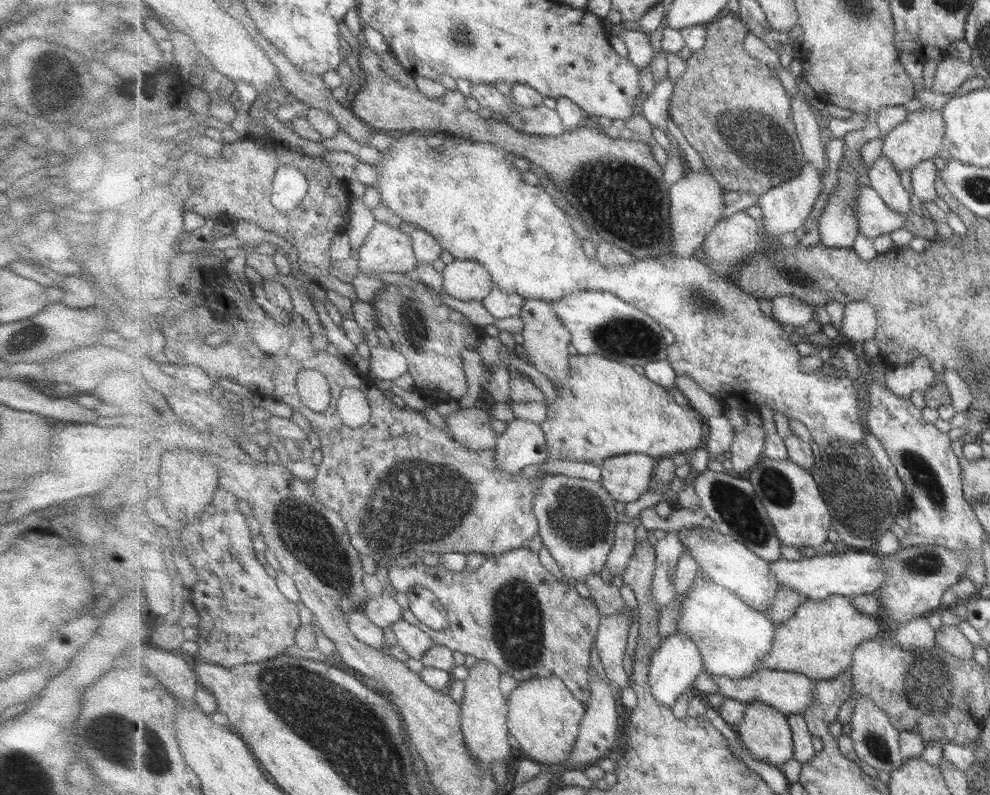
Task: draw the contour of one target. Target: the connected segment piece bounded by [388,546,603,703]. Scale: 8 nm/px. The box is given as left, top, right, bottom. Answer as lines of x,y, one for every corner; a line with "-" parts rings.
528,546
503,554
486,555
486,561
475,571
463,569
455,572
441,564
429,566
415,562
411,566
392,566
388,578
396,590
403,593
413,586
427,588
443,604
449,618
447,631
440,634
429,631
438,643
479,661
492,662
503,674
511,674
520,683
534,678
563,679
565,686
580,702
591,701
591,650
595,646
603,616
593,599
585,598
572,583
563,584
539,562
539,554

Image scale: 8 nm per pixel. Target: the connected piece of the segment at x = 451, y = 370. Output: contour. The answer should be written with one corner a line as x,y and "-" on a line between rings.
387,284
370,302
376,310
378,326
389,333
394,349
409,363
415,391
427,398
458,400
467,394
461,352
477,350
484,333
467,316
447,306
431,287

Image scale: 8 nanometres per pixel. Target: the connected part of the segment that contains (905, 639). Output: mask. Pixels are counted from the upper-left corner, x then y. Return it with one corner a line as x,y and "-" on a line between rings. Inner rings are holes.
921,616
904,622
896,630
895,640
907,652
917,651
917,648
932,650
936,646
936,632
931,628
928,617

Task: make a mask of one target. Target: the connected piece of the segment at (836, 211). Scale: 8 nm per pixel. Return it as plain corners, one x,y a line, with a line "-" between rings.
860,154
856,167
843,170
839,166
838,192
827,201
825,210
818,220
823,246
851,249
853,242
860,235
855,204
862,185
859,178
868,176
869,169

